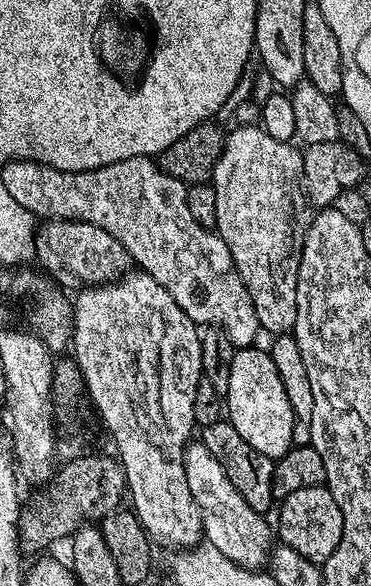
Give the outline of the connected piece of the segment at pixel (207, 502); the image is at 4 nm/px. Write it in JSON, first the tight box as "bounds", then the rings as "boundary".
{"bounds":[182,440,272,570],"boundary":[[[194,440],[187,445],[186,454],[182,457],[184,460],[184,476],[188,480],[188,492],[192,492],[192,500],[202,513],[202,532],[205,541],[213,546],[215,550],[221,552],[223,559],[227,562],[234,562],[237,566],[243,566],[246,570],[258,570],[266,562],[266,557],[270,554],[270,534],[272,538],[272,526],[265,521],[263,515],[257,514],[252,508],[248,508],[248,503],[240,492],[232,485],[232,480],[228,480],[228,472],[220,468],[220,460],[208,452],[208,448],[201,440]]]}

